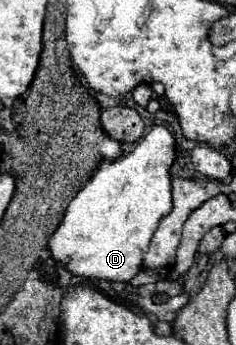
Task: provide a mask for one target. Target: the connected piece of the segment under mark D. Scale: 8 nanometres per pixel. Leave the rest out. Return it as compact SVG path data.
M153 127L129 155L119 157L117 161L103 163L95 175L83 185L83 189L71 199L65 217L57 231L49 239L51 259L61 263L69 273L87 279L105 279L105 281L131 281L141 271L143 251L147 251L149 241L157 229L161 217L171 211L171 173L169 167L175 159L175 139L167 127Z

